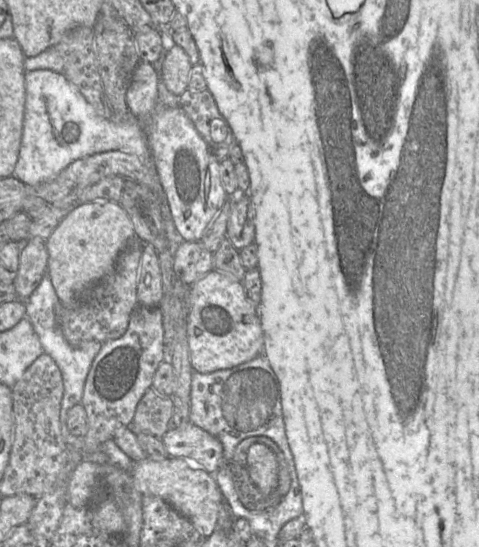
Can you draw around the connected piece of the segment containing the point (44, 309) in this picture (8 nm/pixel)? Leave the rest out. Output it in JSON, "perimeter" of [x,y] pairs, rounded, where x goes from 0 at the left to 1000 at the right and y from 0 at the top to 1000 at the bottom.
{"perimeter":[[[100,499],[92,503],[81,523],[71,530],[52,554],[54,580],[67,590],[69,600],[86,625],[92,645],[98,645],[111,654],[129,684],[134,707],[125,753],[129,801],[138,812],[157,819],[171,819],[175,797],[154,797],[146,792],[140,779],[140,762],[142,753],[150,744],[161,739],[169,739],[188,671],[196,654],[205,647],[213,627],[203,623],[186,623],[163,634],[152,634],[140,625],[129,600],[132,559],[115,534]]]}

